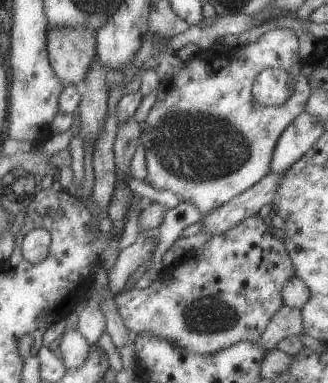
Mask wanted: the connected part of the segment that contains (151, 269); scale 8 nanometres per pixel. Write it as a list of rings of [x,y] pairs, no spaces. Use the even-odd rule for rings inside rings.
[[[180,201],[178,206],[165,211],[162,222],[157,227],[159,231],[158,242],[152,252],[150,264],[145,269],[145,272],[150,274],[149,278],[152,281],[156,280],[158,272],[164,267],[161,259],[165,251],[171,247],[185,227],[200,220],[201,216],[197,208],[189,202]]]

